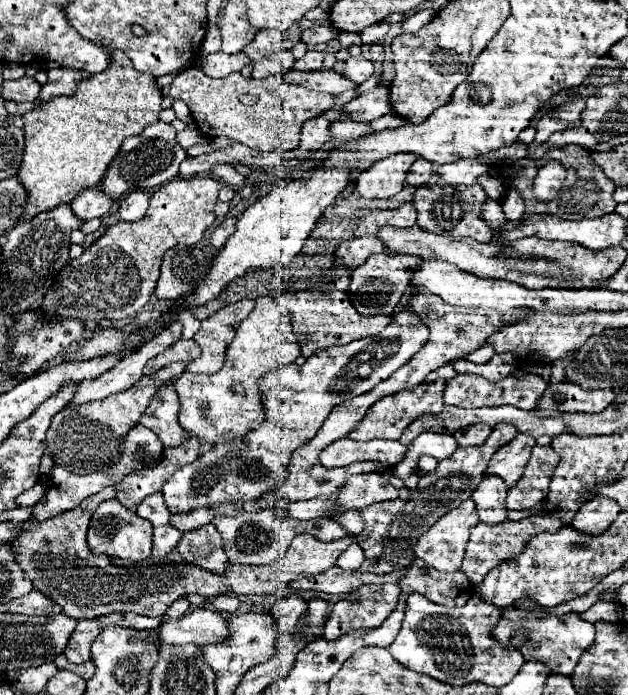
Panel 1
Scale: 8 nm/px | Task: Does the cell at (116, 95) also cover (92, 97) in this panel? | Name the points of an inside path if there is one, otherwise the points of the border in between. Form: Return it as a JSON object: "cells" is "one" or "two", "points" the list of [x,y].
{"cells":"one","points":[[108,104]]}

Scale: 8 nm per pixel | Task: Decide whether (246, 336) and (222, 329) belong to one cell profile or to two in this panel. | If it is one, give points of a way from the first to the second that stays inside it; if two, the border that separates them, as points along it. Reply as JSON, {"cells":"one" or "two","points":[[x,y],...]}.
{"cells":"two","points":[[186,371],[196,372],[197,374],[214,374],[223,367],[227,346],[235,339],[239,324],[253,311],[255,307],[253,301]]}

